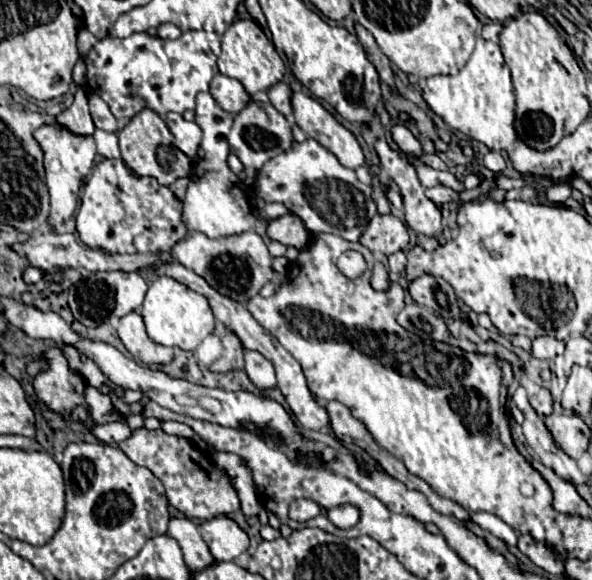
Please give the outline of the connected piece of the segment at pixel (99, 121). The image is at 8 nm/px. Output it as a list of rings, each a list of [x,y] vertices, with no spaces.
[[[90,95],[88,103],[90,103],[90,113],[92,113],[92,119],[94,119],[94,125],[96,125],[98,129],[116,133],[116,131],[118,131],[118,121],[116,121],[116,117],[112,115],[110,107],[108,107],[98,95]]]

